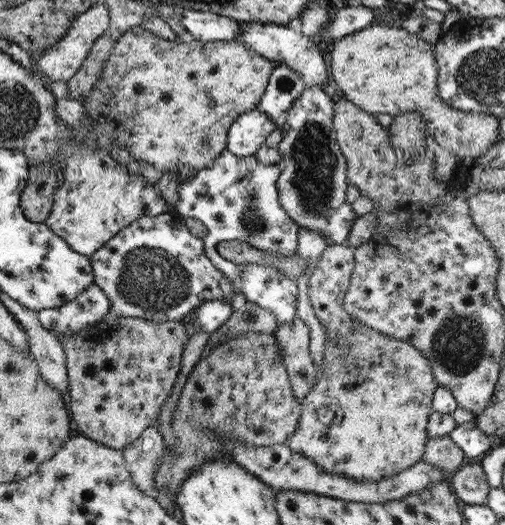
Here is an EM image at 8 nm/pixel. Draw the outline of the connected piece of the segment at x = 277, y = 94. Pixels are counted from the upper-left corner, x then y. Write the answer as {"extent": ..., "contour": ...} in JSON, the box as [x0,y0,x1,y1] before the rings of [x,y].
{"extent":[256,62,304,122],"contour":[[[281,62],[275,63],[269,74],[265,91],[256,107],[275,122],[304,88],[301,76],[295,70],[291,70],[289,66]]]}

